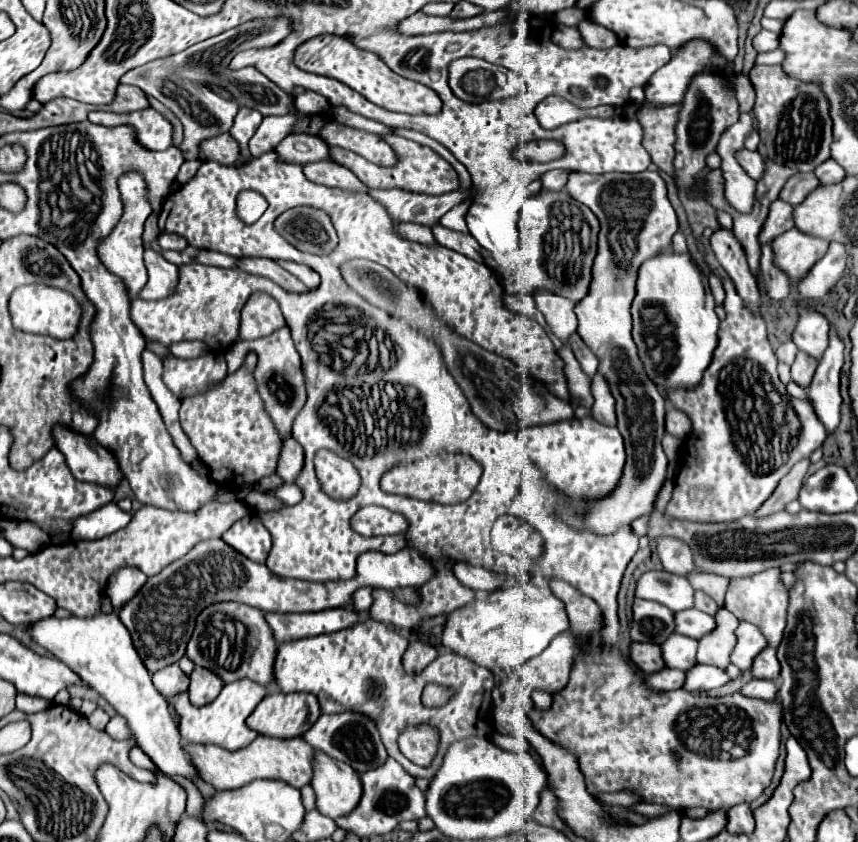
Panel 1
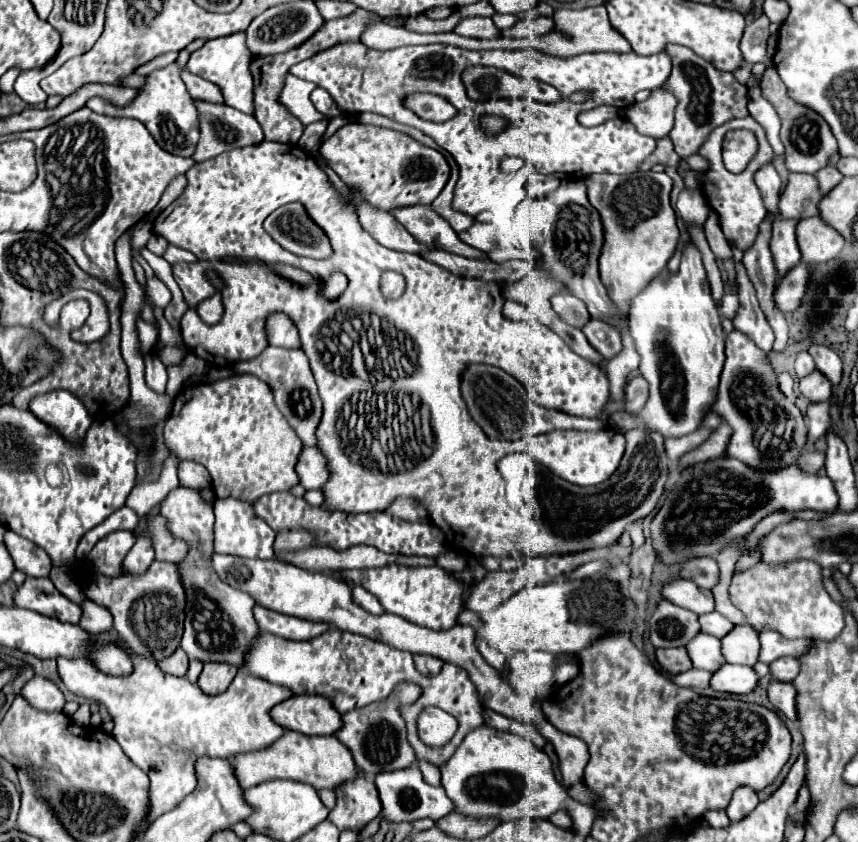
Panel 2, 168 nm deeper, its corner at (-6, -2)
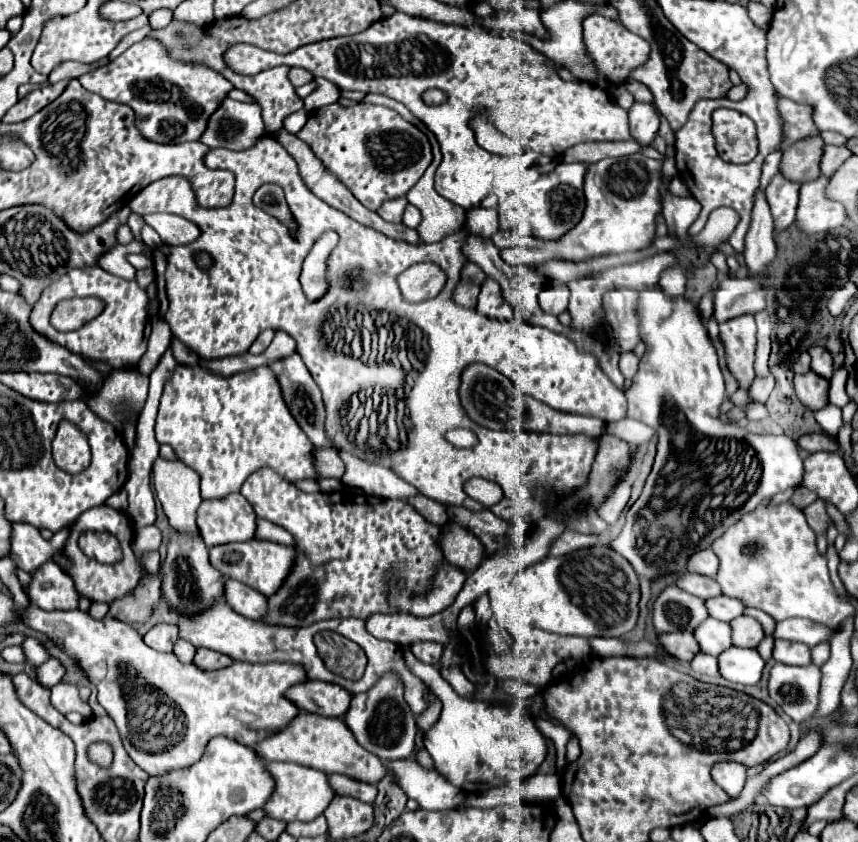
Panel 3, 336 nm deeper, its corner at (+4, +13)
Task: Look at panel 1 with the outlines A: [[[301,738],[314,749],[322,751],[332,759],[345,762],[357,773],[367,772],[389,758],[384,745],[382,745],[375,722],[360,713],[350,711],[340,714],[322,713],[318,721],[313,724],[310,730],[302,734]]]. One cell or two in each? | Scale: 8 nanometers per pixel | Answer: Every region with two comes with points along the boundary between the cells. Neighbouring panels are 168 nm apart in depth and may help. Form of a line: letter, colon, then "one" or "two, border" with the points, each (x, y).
A: one

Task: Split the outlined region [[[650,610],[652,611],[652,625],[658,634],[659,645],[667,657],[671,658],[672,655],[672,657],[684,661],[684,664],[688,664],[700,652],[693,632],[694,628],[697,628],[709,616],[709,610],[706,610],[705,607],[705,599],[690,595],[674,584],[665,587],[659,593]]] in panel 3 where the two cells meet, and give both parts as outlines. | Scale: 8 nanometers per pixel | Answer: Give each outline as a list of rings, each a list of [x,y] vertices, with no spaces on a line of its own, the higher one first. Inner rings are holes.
[[[676,584],[665,587],[655,598],[650,610],[657,634],[694,632],[709,616],[705,599],[682,591]]]
[[[672,632],[658,634],[659,645],[668,658],[676,657],[688,664],[700,652],[693,632]]]

